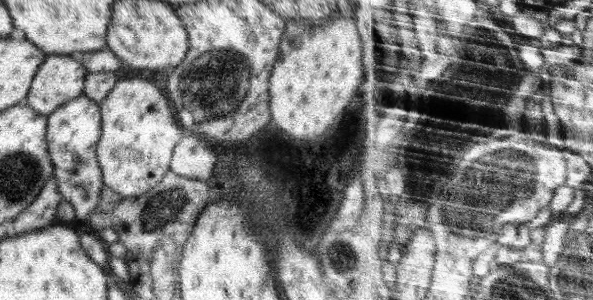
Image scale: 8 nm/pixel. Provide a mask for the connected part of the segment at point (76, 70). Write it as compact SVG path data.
M46 54L28 90L28 105L40 115L50 115L61 105L83 94L86 75L84 64L74 60L70 55Z

